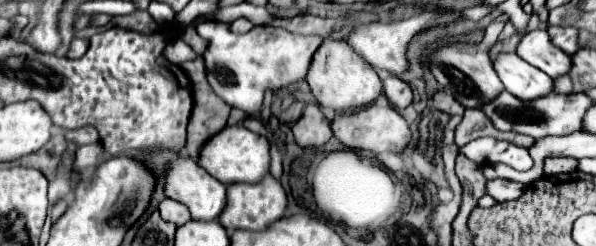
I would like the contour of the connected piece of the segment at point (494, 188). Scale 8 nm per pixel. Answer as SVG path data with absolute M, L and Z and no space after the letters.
M490 180L486 184L486 194L490 194L496 202L506 202L506 200L516 200L524 192L524 184L512 182L512 180Z

